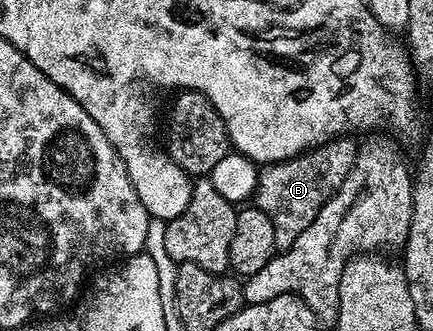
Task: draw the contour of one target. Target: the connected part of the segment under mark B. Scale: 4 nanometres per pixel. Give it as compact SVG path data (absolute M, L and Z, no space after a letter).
M353 136L332 138L299 156L260 167L255 205L258 210L267 212L267 220L271 220L271 228L275 228L275 248L278 252L291 248L296 238L311 225L311 220L319 216L323 204L339 192L343 180L347 180L355 164L358 145L358 139Z

